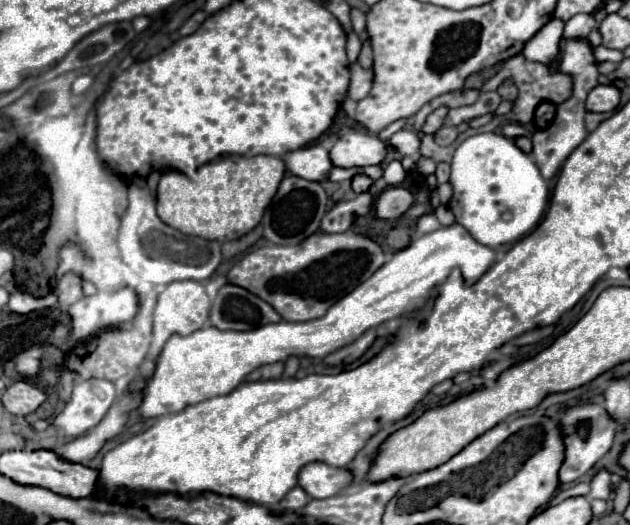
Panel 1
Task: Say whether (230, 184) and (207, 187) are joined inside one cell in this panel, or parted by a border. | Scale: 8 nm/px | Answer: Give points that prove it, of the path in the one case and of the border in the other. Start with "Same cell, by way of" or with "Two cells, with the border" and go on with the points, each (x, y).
Same cell, by way of (224, 182)

